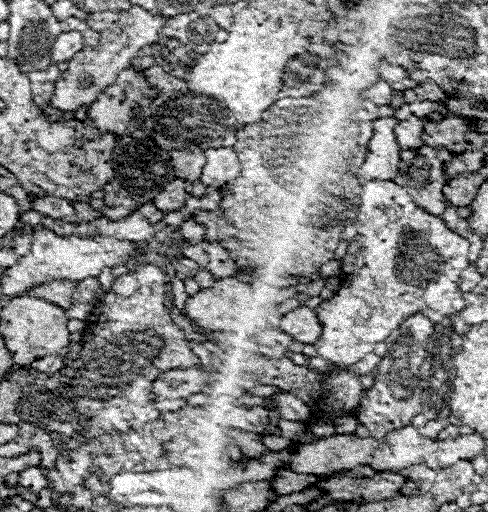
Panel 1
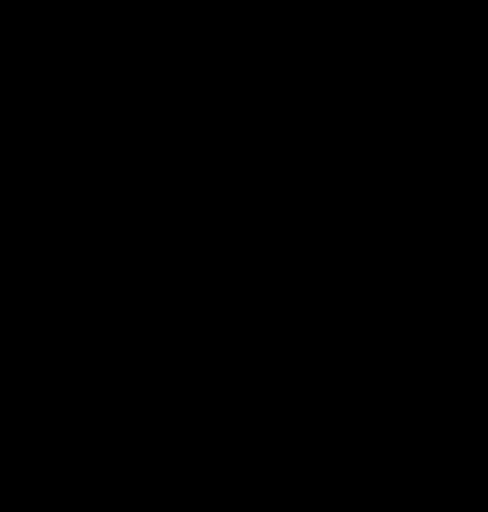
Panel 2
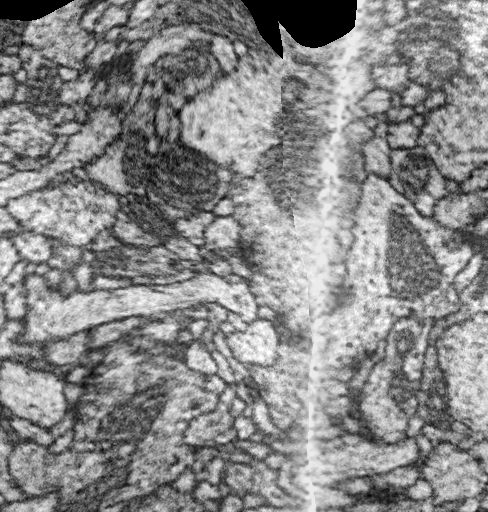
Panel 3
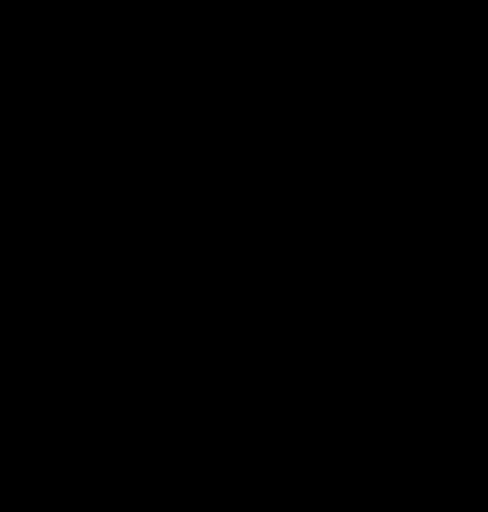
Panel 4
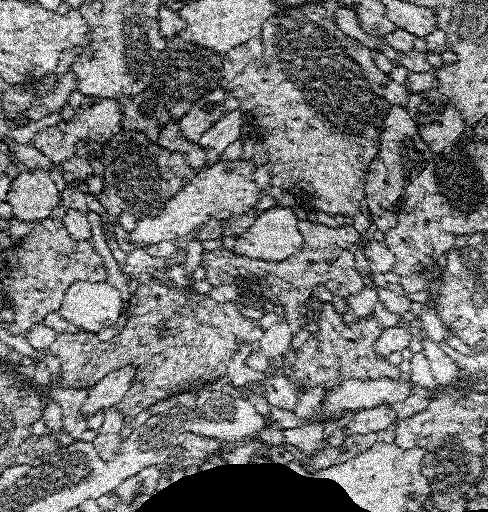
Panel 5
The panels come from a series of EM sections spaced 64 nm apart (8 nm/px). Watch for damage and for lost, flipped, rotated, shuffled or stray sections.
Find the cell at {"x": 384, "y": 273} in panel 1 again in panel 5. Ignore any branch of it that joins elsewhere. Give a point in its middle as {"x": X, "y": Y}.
{"x": 444, "y": 189}

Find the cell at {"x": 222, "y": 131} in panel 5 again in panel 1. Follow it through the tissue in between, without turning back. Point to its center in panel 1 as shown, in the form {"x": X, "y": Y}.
{"x": 223, "y": 166}

